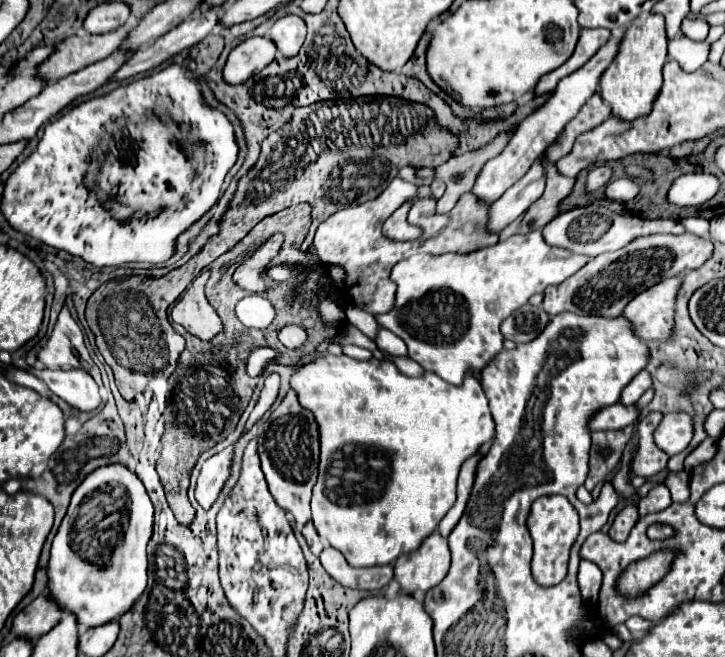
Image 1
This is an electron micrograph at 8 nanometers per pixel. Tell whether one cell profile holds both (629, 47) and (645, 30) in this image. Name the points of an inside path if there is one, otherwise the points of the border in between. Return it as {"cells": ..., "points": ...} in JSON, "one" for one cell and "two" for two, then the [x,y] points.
{"cells":"one","points":[[640,41]]}

